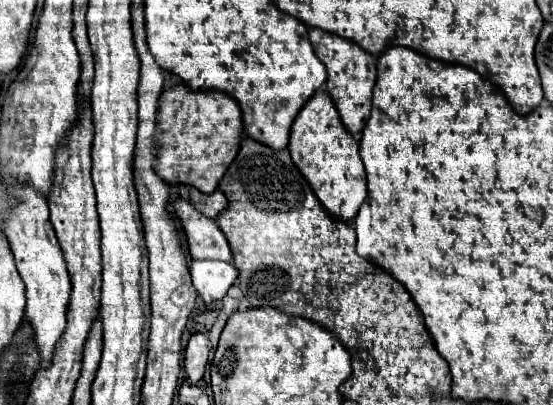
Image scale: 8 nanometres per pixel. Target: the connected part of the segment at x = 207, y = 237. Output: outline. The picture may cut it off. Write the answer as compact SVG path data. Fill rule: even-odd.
M178 198L172 202L172 208L182 222L186 242L188 242L188 252L192 258L196 260L216 258L216 260L226 260L226 262L232 260L228 240L218 228L216 220L200 216L200 212L196 212L188 200Z

